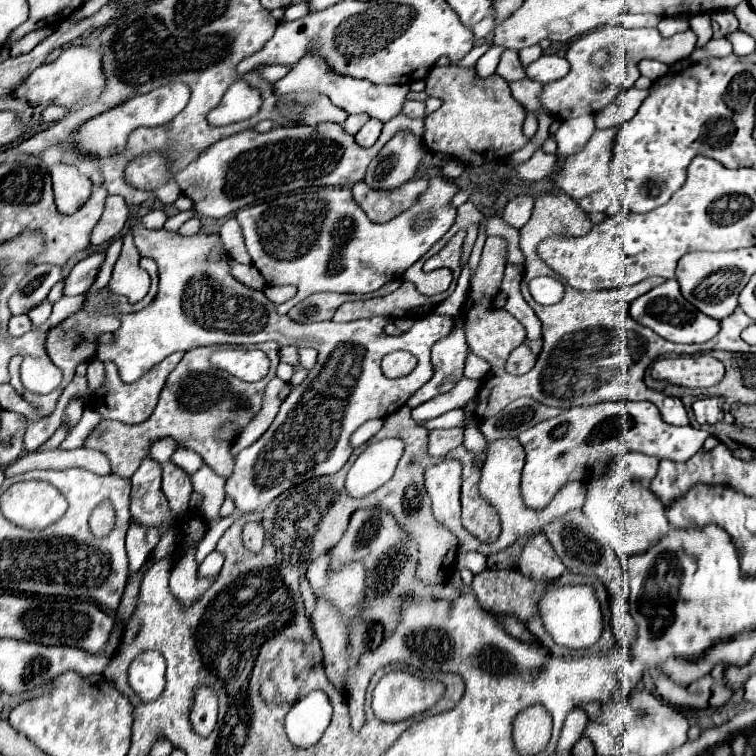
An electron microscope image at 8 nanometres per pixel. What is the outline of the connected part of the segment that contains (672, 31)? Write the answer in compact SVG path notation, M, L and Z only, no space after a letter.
M662 17L660 19L660 23L658 23L658 31L660 31L660 35L662 37L672 37L672 35L676 35L676 33L684 33L684 31L688 31L690 29L690 25L688 25L688 21L684 19L684 17L680 17L680 19L672 19L672 17Z

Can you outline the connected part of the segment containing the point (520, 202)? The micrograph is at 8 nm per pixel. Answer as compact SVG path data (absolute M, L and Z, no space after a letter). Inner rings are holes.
M530 195L516 197L516 199L512 199L512 201L506 205L502 219L508 221L512 227L522 229L522 227L528 223L528 219L530 219L532 209L534 209L534 199L532 199Z

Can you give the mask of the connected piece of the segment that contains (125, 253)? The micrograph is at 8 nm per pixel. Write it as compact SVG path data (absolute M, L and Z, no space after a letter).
M126 233L122 253L112 271L110 289L112 293L118 293L118 295L130 295L130 303L140 301L148 293L148 287L150 287L150 277L138 265L138 261L140 261L140 253L134 247L132 235Z

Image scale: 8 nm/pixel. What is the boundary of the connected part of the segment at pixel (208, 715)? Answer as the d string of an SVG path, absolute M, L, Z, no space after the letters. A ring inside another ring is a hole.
M201 686L196 691L189 717L195 733L204 737L212 733L218 718L218 698L211 687Z

